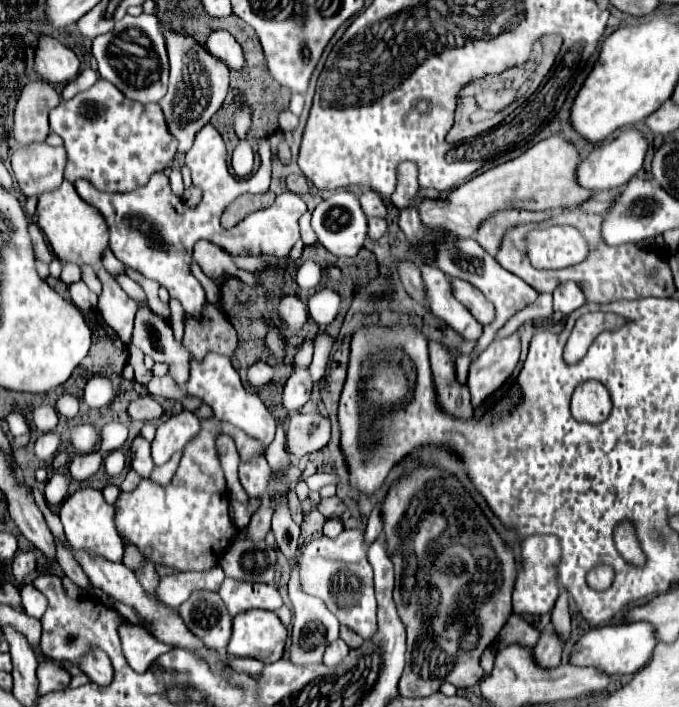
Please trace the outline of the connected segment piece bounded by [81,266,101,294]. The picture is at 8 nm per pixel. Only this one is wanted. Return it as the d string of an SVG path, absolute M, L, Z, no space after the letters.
M81 266L83 268L83 282L95 292L101 294L101 282L95 278L95 270L91 266Z

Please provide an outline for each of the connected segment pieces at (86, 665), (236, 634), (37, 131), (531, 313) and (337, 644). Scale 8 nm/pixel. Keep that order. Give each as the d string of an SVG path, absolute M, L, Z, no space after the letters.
M89 650L81 660L79 660L79 668L81 672L85 672L93 682L107 686L111 682L113 676L113 666L111 660L107 658L107 654L103 654L103 650Z
M249 610L233 620L233 636L227 646L229 654L249 656L261 662L275 662L285 652L287 628L275 612Z
M29 82L15 110L15 138L19 144L45 142L49 134L49 112L59 104L59 94L47 82Z
M539 294L539 298L531 304L531 306L525 306L519 314L515 314L505 326L501 326L497 330L497 338L505 338L505 336L511 336L521 324L525 324L527 320L535 320L535 318L549 318L553 314L553 298L551 294Z
M339 638L339 640L331 642L331 646L327 646L325 656L323 656L323 662L327 666L335 666L335 664L339 664L347 656L347 652L349 652L349 646Z

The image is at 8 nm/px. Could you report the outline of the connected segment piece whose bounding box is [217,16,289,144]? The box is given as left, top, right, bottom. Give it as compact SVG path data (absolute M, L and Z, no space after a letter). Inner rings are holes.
M229 16L229 18L223 18L223 20L217 20L219 26L217 28L223 28L223 30L229 30L235 40L243 46L243 54L245 54L245 64L243 68L237 72L237 80L233 82L237 88L243 90L245 98L247 98L247 104L251 106L251 130L247 134L247 140L249 142L257 142L259 138L265 138L265 136L271 136L275 130L277 130L277 116L281 110L287 110L289 108L289 92L283 90L269 74L267 70L267 64L265 64L265 56L263 56L263 50L261 50L261 44L259 44L259 38L257 34L237 16Z

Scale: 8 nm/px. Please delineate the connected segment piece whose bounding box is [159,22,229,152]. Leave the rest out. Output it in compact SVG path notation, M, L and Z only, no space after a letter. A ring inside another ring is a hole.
M159 24L163 30L167 54L169 54L169 90L159 102L167 118L169 132L179 140L179 152L187 152L195 134L209 122L209 118L221 108L229 92L229 68L219 58L211 56L191 34L177 32L167 24Z

